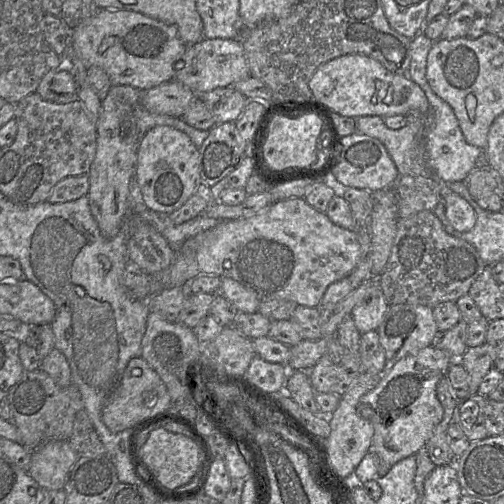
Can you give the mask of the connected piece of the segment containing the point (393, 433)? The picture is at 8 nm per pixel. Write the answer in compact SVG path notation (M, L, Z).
M436 344L430 345L390 363L377 386L360 398L357 413L373 425L370 451L379 458L380 476L386 475L398 461L416 455L425 447L443 418L436 388L452 363L453 359L446 351Z

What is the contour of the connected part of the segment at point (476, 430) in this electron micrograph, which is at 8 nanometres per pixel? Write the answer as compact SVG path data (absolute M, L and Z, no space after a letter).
M478 393L459 401L453 414L453 421L460 425L470 442L489 437L484 426L484 407L487 397Z

